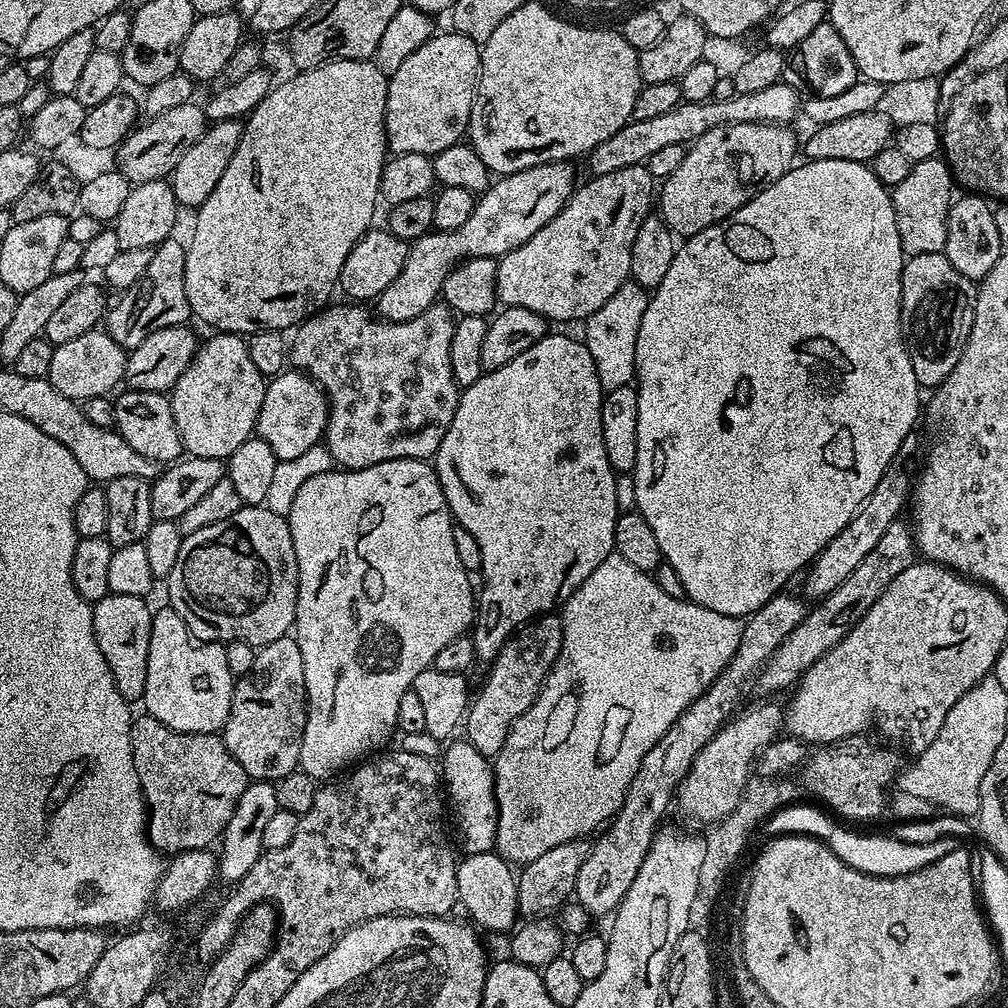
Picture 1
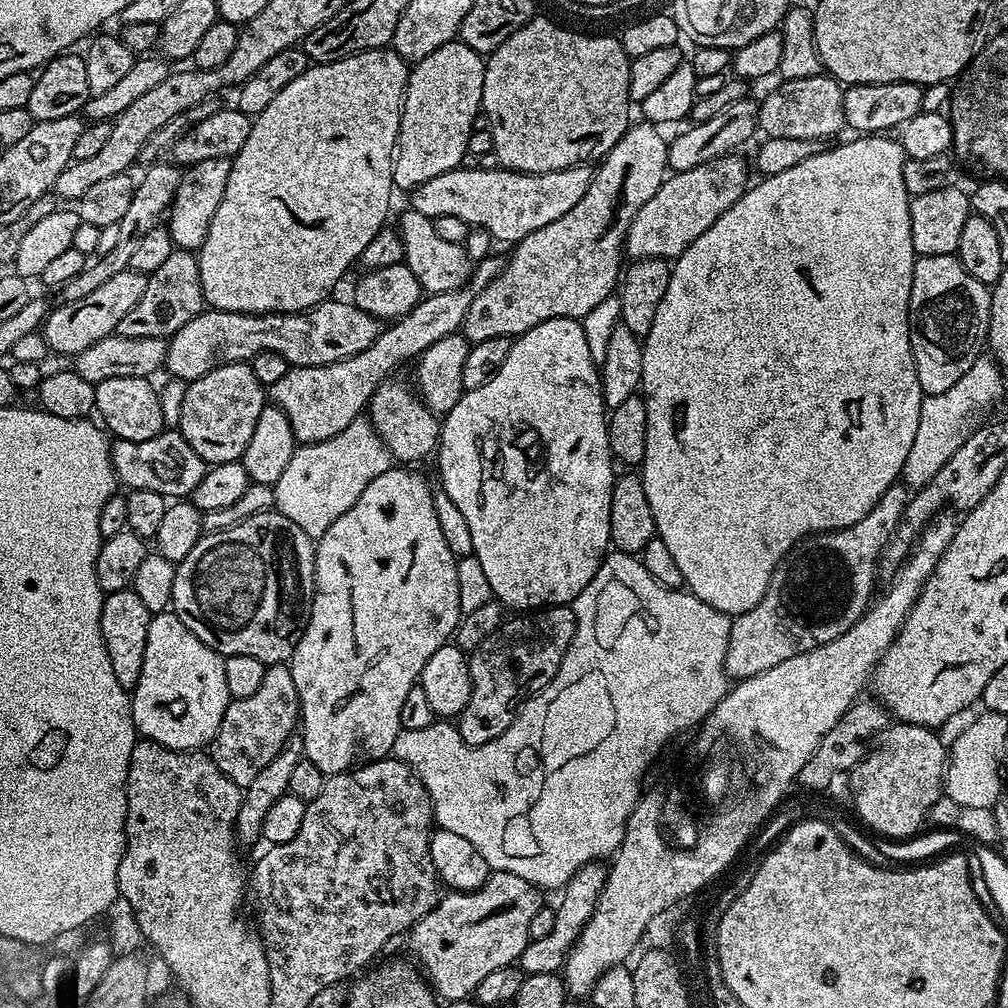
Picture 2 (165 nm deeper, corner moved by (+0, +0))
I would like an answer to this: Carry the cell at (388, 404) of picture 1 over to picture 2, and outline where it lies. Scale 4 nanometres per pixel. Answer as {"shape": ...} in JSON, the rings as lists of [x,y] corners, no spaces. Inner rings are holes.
{"shape":[[[385,382],[372,395],[366,409],[367,419],[371,420],[372,428],[382,438],[392,459],[396,462],[412,462],[408,460],[424,460],[437,451],[440,442],[440,425],[437,413],[425,406],[424,401],[411,387],[404,384]]]}

